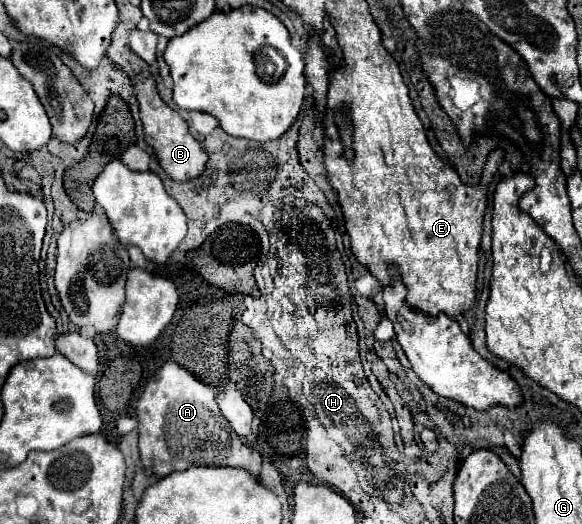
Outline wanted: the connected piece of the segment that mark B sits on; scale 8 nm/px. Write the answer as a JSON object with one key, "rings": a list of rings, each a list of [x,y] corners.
{"rings":[[[141,75],[135,77],[135,97],[137,97],[139,109],[141,109],[145,141],[147,141],[147,145],[151,145],[155,149],[157,161],[163,167],[163,171],[173,181],[189,181],[189,179],[199,177],[207,165],[207,153],[203,151],[201,143],[189,133],[185,119],[163,103],[163,99],[157,93],[155,79],[151,75],[149,77],[141,77]]]}

